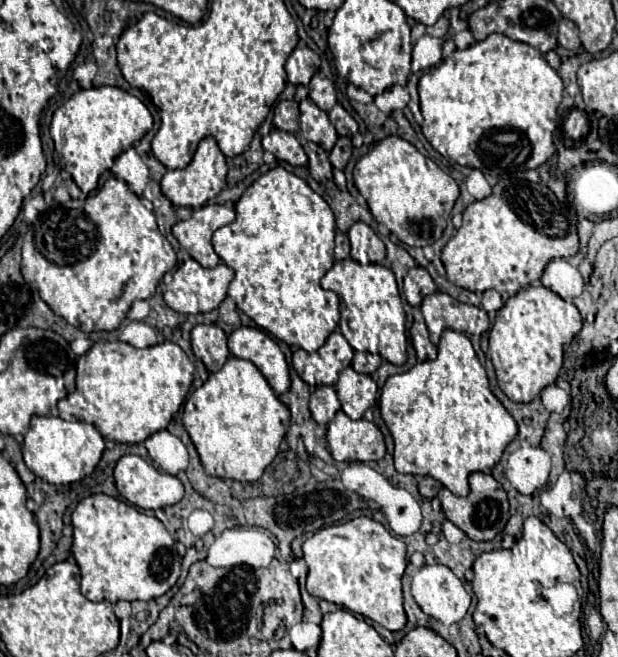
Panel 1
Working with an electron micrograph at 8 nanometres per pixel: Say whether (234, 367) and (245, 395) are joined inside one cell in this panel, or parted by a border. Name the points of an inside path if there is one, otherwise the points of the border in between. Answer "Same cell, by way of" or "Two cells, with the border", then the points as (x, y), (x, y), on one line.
Same cell, by way of (247, 373)

